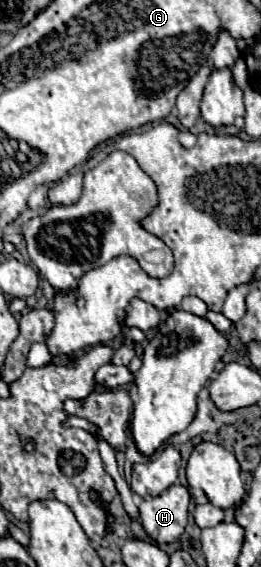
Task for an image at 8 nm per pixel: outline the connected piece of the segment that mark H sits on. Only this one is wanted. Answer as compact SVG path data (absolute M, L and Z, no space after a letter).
M171 485L159 497L143 499L139 505L141 525L153 543L173 543L185 533L189 491L183 485Z

